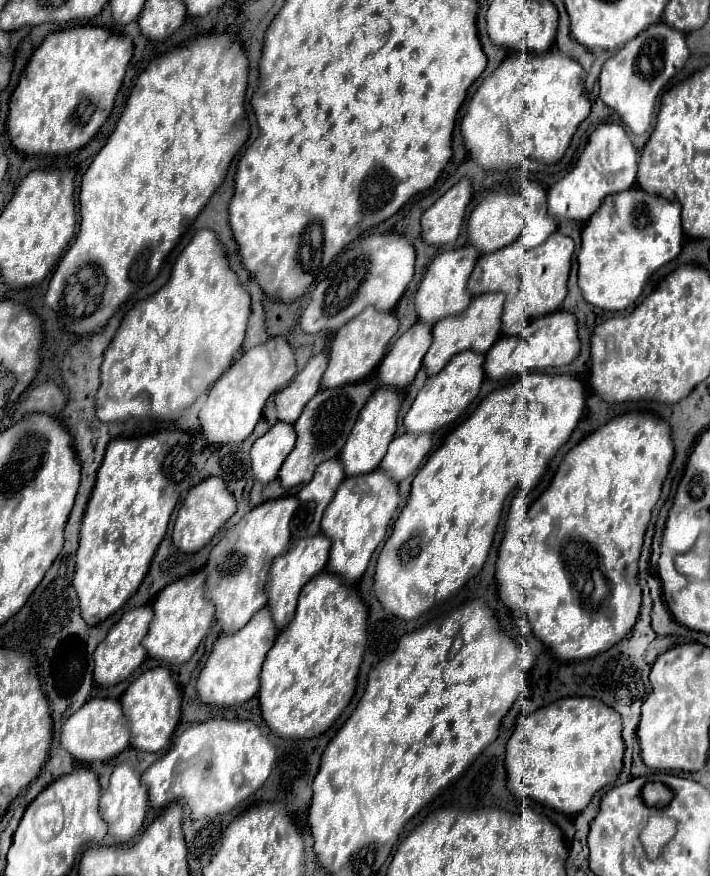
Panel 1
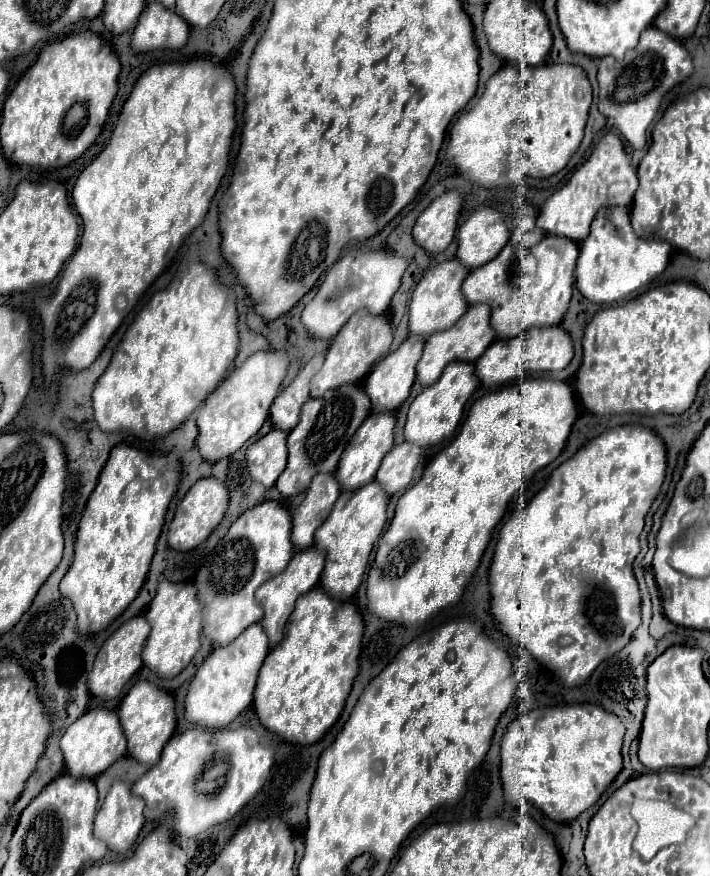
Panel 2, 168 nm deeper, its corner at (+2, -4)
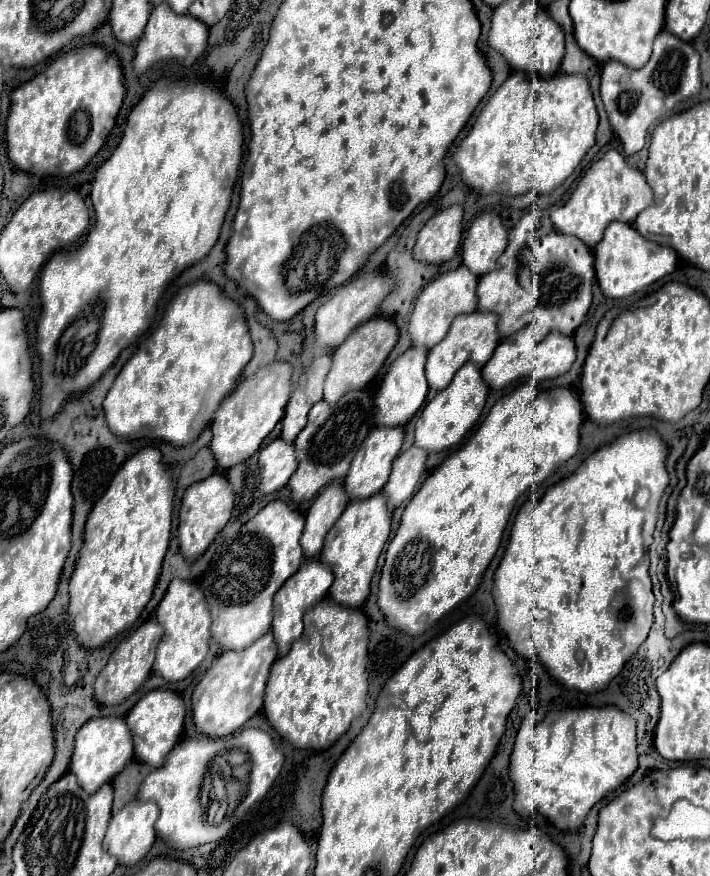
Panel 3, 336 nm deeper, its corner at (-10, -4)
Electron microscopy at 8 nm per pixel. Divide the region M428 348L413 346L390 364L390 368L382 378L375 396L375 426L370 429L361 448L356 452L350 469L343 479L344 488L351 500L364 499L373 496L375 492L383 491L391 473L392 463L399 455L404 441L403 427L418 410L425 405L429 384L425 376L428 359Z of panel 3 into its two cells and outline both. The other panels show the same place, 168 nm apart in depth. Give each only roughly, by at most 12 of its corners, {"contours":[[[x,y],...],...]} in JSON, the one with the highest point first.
{"contours":[[[428,348],[390,364],[375,426],[404,427],[425,405]],[[370,429],[343,479],[350,501],[383,491],[404,429]]]}

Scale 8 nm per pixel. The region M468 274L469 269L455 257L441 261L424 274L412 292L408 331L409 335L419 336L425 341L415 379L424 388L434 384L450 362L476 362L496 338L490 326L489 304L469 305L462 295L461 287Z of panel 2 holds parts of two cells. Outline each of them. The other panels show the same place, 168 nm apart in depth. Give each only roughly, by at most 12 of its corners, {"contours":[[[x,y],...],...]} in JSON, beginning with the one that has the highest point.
{"contours":[[[455,257],[430,268],[410,302],[409,335],[425,340],[469,308],[469,269]],[[489,304],[469,305],[425,339],[416,366],[424,388],[450,362],[474,363],[494,343]]]}

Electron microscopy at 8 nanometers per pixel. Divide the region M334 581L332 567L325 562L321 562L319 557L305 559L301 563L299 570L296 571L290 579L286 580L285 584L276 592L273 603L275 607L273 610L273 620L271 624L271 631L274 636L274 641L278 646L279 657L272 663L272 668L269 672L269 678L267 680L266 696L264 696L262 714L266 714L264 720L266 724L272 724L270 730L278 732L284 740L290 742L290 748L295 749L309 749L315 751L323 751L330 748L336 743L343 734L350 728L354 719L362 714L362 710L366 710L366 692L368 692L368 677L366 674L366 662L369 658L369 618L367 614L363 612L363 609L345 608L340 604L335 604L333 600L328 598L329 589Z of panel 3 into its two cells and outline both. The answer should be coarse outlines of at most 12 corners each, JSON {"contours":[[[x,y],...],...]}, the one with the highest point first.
{"contours":[[[306,558],[273,599],[279,656],[300,638],[305,612],[328,598],[332,567]],[[330,598],[272,663],[262,714],[323,751],[366,710],[369,618]]]}

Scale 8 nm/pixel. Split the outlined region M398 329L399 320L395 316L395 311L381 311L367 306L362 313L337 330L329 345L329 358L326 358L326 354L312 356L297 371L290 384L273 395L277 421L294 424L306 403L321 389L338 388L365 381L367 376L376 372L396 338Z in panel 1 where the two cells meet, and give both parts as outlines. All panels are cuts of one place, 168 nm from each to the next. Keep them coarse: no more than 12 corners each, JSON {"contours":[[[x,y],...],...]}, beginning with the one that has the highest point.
{"contours":[[[367,306],[331,339],[321,389],[376,372],[399,320]],[[316,354],[273,395],[277,421],[294,424],[321,390],[328,367]]]}

